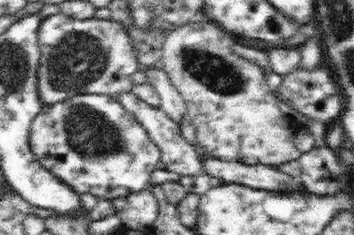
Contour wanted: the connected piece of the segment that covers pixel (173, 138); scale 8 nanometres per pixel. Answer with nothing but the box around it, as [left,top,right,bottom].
[115,91,205,176]

